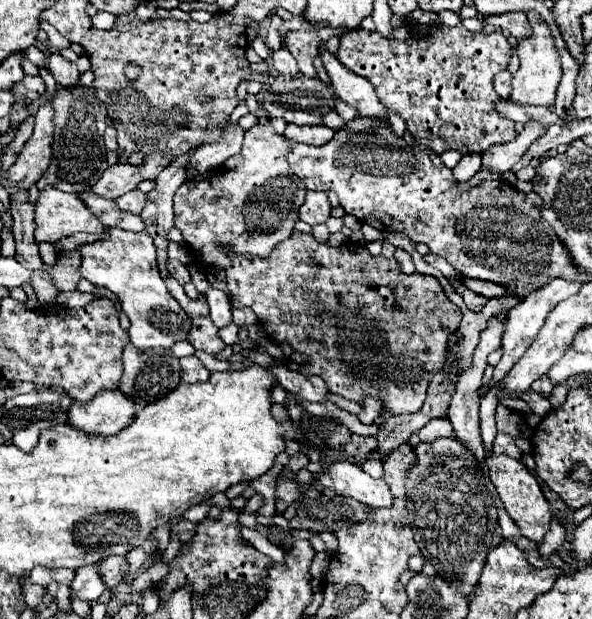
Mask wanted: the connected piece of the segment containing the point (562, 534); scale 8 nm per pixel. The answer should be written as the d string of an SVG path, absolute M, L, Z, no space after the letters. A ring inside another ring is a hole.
M554 519L550 531L548 531L546 537L544 537L544 541L538 545L540 555L548 557L548 555L552 555L552 553L558 553L558 549L564 545L564 541L566 541L566 529Z

